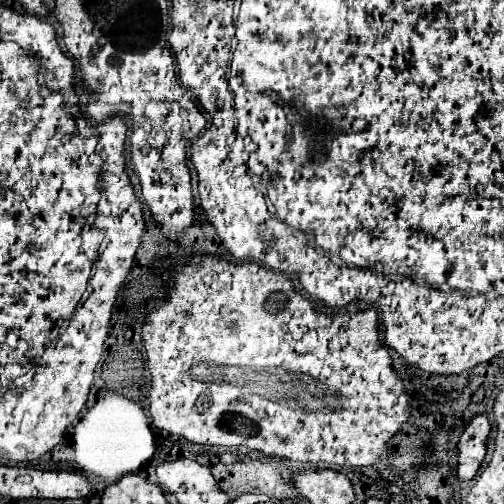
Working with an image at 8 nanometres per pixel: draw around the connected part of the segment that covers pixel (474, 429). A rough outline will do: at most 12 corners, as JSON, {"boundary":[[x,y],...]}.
{"boundary":[[473,417],[459,441],[457,477],[475,477],[487,453],[491,425]]}

